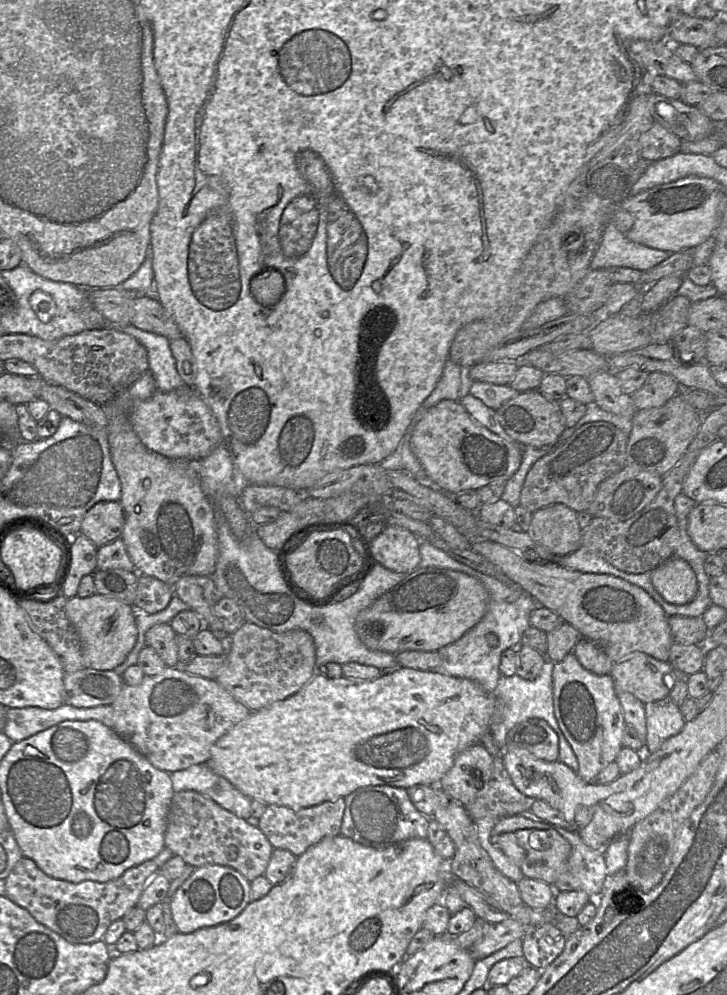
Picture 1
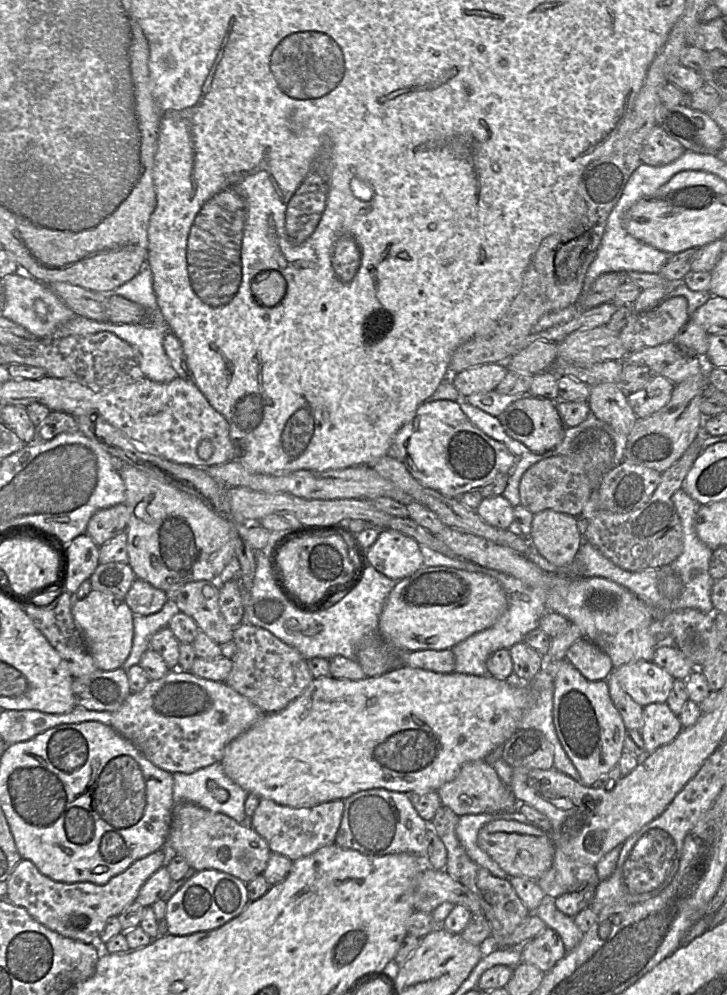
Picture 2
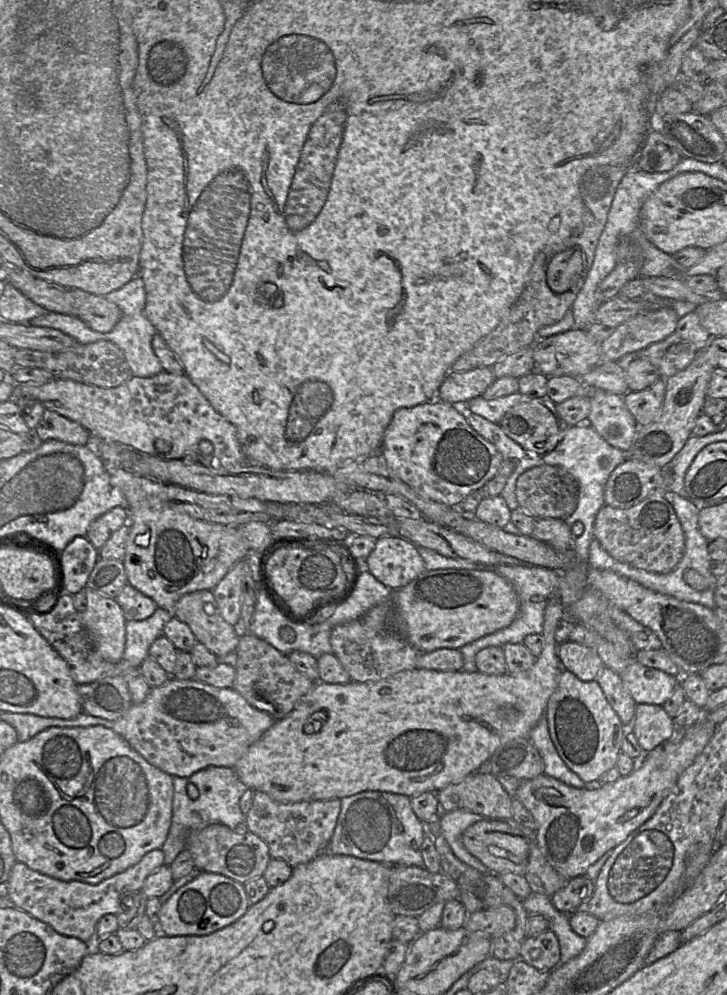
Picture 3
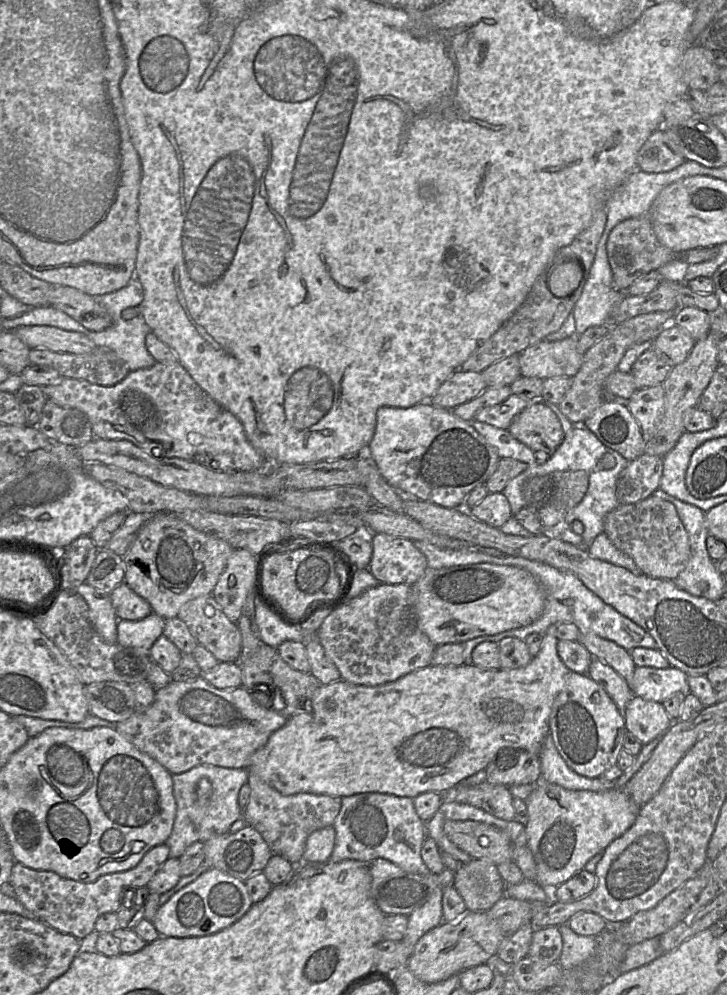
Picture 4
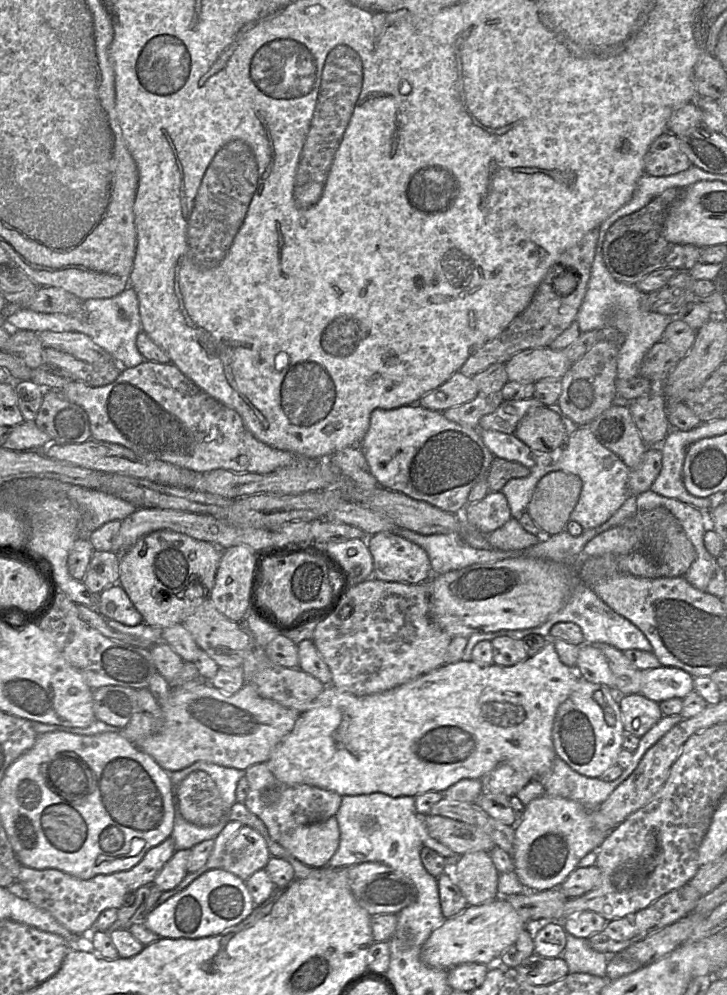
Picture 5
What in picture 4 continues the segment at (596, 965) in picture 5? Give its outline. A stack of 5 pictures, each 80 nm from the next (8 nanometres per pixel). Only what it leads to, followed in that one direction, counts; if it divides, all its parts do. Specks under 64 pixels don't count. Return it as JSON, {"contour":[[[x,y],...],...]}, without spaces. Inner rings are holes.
{"contour":[[[567,923],[558,927],[563,939],[563,947],[558,963],[564,970],[580,965],[595,954],[597,949],[595,937],[576,934]]]}

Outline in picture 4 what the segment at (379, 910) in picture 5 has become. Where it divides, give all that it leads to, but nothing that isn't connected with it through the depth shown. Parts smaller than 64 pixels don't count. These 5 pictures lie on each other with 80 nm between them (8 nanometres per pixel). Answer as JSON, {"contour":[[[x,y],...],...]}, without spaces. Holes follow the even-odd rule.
{"contour":[[[376,858],[369,862],[369,870],[371,874],[371,895],[384,914],[409,915],[412,911],[421,907],[436,888],[453,885],[454,879],[454,872],[447,868],[444,868],[438,874],[414,874],[384,858]]]}

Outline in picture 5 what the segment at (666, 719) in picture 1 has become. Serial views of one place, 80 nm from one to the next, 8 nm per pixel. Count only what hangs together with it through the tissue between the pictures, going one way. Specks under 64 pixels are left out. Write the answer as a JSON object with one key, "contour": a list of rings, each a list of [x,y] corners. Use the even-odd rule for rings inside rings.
{"contour":[[[642,694],[618,696],[624,731],[637,737],[646,734],[662,717],[659,703]]]}

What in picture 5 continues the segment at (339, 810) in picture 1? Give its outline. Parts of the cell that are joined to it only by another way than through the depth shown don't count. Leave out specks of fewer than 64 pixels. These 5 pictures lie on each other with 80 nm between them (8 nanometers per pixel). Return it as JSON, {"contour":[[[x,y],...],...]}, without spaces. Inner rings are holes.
{"contour":[[[263,762],[245,770],[249,782],[249,792],[245,799],[246,808],[266,825],[271,840],[278,842],[286,833],[295,828],[322,822],[336,815],[342,796],[308,784],[289,786],[280,782]]]}

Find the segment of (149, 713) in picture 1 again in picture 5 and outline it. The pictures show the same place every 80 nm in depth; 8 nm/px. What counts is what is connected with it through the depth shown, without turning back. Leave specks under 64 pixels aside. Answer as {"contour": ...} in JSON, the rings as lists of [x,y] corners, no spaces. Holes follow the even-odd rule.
{"contour":[[[203,680],[199,684],[173,688],[160,707],[161,730],[135,745],[167,772],[182,770],[198,761],[241,770],[267,762],[302,714],[261,697],[250,683],[245,683],[234,694],[225,694]]]}

